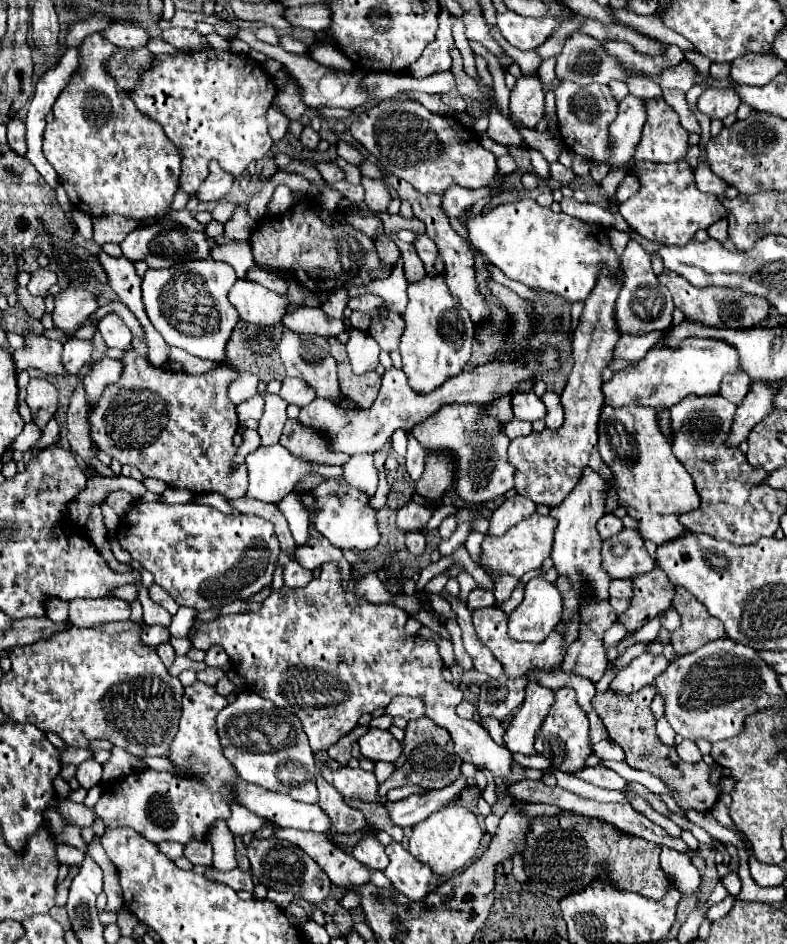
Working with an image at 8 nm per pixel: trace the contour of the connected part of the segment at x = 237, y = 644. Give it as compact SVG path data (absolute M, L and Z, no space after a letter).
M330 561L328 565L320 567L320 575L314 577L304 589L274 589L262 603L262 609L256 613L222 615L212 623L200 623L194 617L192 627L196 631L190 637L192 647L208 651L210 647L220 645L228 653L236 673L244 677L246 691L252 691L262 699L276 703L276 707L286 709L300 719L314 753L326 751L340 737L350 733L364 713L372 713L374 709L386 707L396 695L414 695L424 699L426 717L430 717L434 723L438 723L450 733L454 751L462 761L488 769L494 779L504 779L512 775L512 753L506 747L494 743L490 733L476 721L460 719L456 715L454 709L462 701L462 691L444 679L444 661L438 653L438 645L430 639L406 633L404 627L408 621L408 613L404 609L388 603L374 605L364 597L358 597L356 585L360 577L362 575L352 569L352 583L348 583L348 587L344 589L340 565L336 561Z

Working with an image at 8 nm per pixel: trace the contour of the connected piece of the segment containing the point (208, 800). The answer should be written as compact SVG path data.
M198 681L186 687L182 697L180 729L170 745L170 759L180 767L186 767L190 773L198 775L200 781L184 783L180 777L158 773L154 769L144 769L138 775L128 775L110 785L94 807L96 815L104 821L106 827L132 827L152 843L176 841L184 845L192 839L204 839L208 825L214 819L226 819L230 815L228 801L232 797L232 791L228 783L236 777L236 769L222 753L214 721L226 703L228 701L218 695L214 687Z

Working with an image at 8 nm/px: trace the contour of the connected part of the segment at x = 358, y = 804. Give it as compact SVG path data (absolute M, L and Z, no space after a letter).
M345 800L345 802L365 816L367 822L377 831L384 831L395 841L401 842L404 837L403 829L392 823L389 816L385 815L385 807L382 804L366 804L360 800Z

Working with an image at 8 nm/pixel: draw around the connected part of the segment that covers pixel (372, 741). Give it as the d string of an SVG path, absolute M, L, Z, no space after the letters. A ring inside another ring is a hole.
M368 729L366 735L358 739L358 745L362 755L372 761L394 763L402 753L402 743L396 741L390 731L380 731L380 729Z

